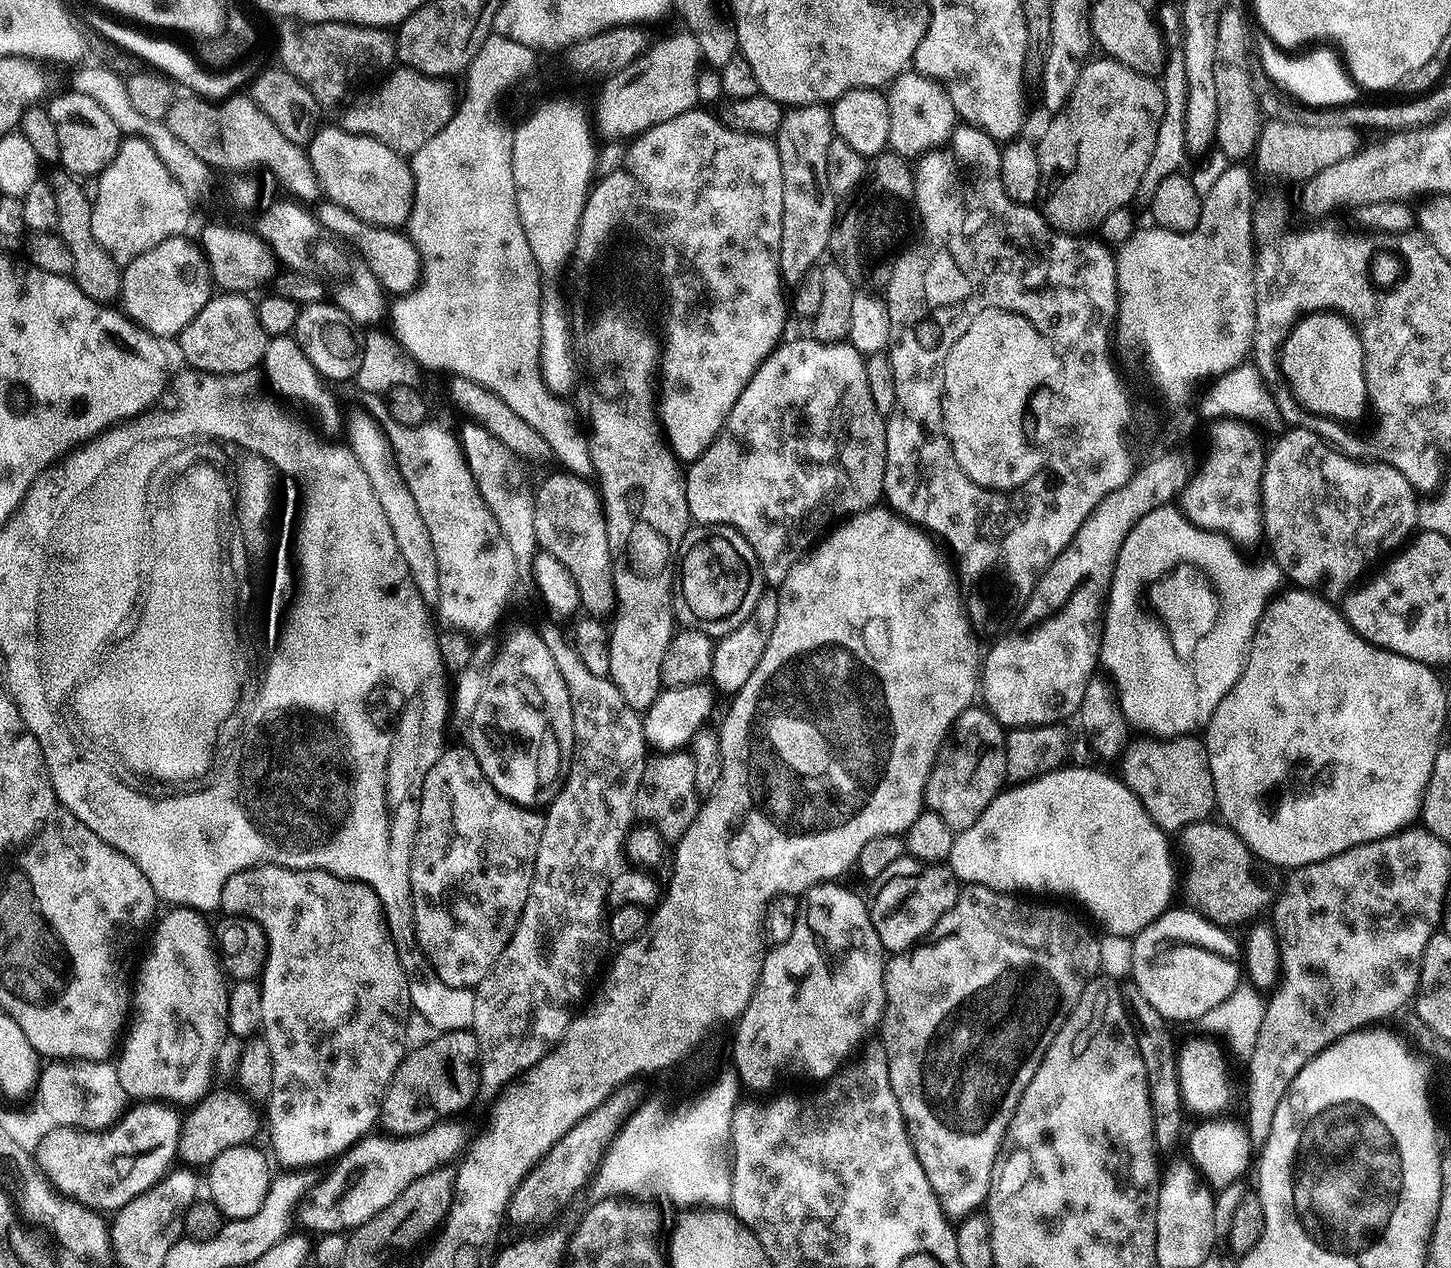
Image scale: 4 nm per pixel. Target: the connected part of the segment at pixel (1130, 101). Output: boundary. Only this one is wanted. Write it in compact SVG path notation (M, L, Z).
M1107 58L1089 59L1084 64L1078 80L1074 84L1072 93L1069 94L1068 100L1060 108L1058 112L1051 117L1052 121L1044 128L1040 140L1036 144L1038 150L1038 170L1040 171L1040 194L1038 197L1038 207L1044 213L1044 220L1057 232L1065 234L1088 234L1091 230L1099 229L1102 218L1106 218L1106 214L1119 208L1129 207L1136 199L1136 191L1142 182L1142 178L1146 174L1146 166L1150 162L1150 154L1154 154L1154 142L1158 138L1158 122L1162 122L1162 114L1164 113L1164 90L1159 79L1151 76L1143 76L1140 72L1130 70L1130 66L1126 66L1117 60L1109 60Z

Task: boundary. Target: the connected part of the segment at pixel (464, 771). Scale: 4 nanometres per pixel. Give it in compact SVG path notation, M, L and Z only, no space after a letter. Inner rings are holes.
M445 747L438 762L434 762L434 766L430 766L430 770L422 782L420 813L416 823L414 846L410 854L410 890L414 902L416 937L420 943L420 949L424 951L425 958L430 962L430 966L434 966L438 978L442 978L442 982L446 982L446 986L475 989L476 985L482 982L482 978L486 978L486 974L490 974L490 970L494 966L494 962L498 962L502 950L506 950L506 946L522 918L522 910L526 906L526 898L530 894L530 886L534 878L538 846L542 842L544 818L536 808L526 808L522 804L515 804L513 800L506 799L505 796L500 796L498 790L494 790L494 786L486 778L482 766L478 766L478 758L474 758L471 747L463 747Z

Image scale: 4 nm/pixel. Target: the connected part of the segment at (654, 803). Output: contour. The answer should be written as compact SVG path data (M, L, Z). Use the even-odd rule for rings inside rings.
M691 751L666 752L645 759L642 782L636 795L636 816L644 819L641 821L645 825L655 828L665 841L675 842L688 829L690 822L696 820L697 807Z

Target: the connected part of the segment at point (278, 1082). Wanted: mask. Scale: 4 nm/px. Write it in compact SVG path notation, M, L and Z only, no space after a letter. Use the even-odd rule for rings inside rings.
M262 864L234 874L230 882L222 886L220 908L229 916L248 916L258 922L268 939L268 957L258 983L262 1000L262 1039L270 1046L270 1058L274 1058L274 1090L266 1102L268 1136L272 1139L271 1155L274 1160L276 1155L275 1163L280 1163L279 1167L284 1170L312 1170L317 1167L315 1164L327 1165L343 1156L377 1127L386 1090L406 1055L404 1043L408 1040L408 1015L411 1017L414 1009L410 1002L410 986L406 986L406 974L402 970L402 962L398 962L398 950L394 950L382 902L370 886L358 880L335 876L321 868L287 868L277 864Z

